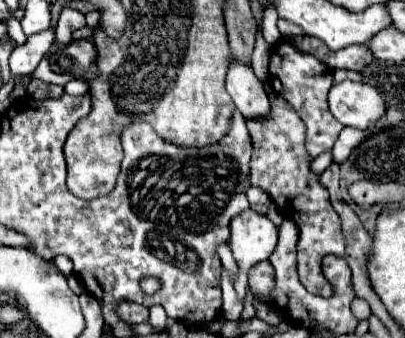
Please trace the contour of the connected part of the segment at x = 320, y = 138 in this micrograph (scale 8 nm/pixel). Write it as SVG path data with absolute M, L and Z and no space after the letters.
M281 40L273 46L271 64L269 64L269 78L271 78L271 88L275 90L275 94L283 96L295 108L299 118L305 122L305 126L307 126L305 148L307 148L309 156L317 158L319 154L331 150L341 128L343 128L331 116L329 106L327 106L327 92L331 88L331 70L325 68L319 60L315 60L315 56L307 56L307 54L295 50L291 46L291 42Z

